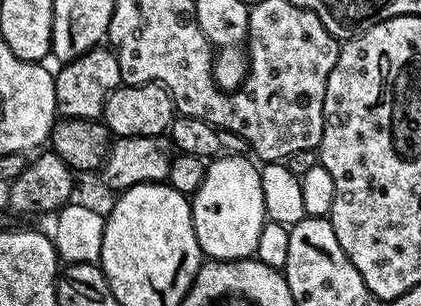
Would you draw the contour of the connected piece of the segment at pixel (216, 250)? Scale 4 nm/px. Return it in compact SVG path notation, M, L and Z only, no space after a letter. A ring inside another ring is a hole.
M230 155L210 160L205 166L203 183L192 194L193 226L202 254L214 261L244 261L257 252L259 231L263 231L265 222L265 204L263 203L263 183L260 168L252 165L245 155Z

